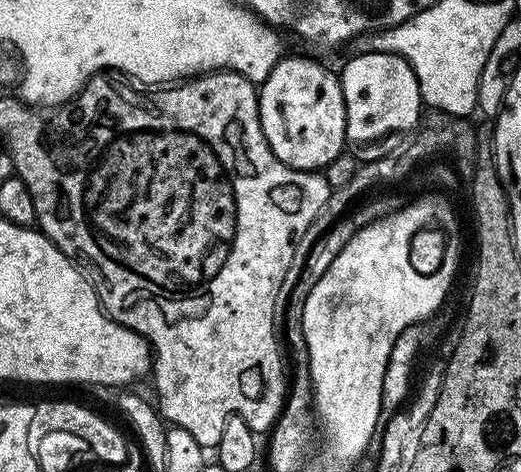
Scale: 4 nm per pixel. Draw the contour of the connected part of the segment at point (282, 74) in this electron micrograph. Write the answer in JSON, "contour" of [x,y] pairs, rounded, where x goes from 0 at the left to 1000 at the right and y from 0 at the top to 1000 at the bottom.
{"contour":[[[557,117],[537,123],[526,138],[518,163],[511,163],[511,172],[497,178],[499,263],[511,299],[526,324],[526,333],[534,333],[534,341],[574,362],[612,364],[664,320],[660,199],[643,148],[628,150],[618,136],[605,133],[603,127],[589,125],[583,117]]]}

